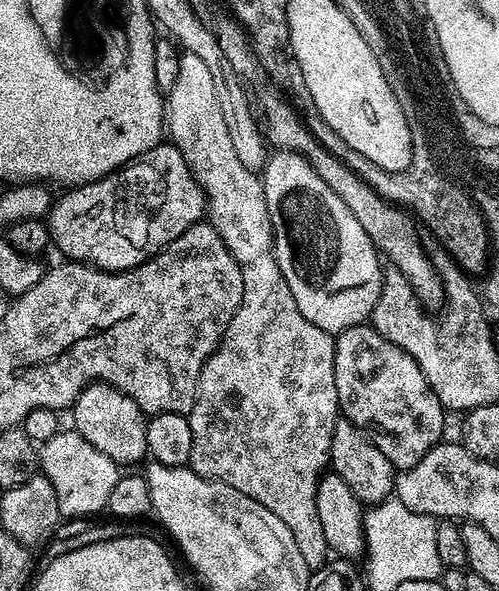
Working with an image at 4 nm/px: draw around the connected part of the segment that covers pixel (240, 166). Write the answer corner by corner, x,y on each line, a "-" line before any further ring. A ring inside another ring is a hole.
188,52
181,54
180,72
176,74
176,84
168,90
168,96
165,98
165,128
168,130
168,137
170,135
169,140
178,148
180,155
184,155
184,163
188,163
196,183
200,183
200,187
204,191
209,225
218,232
220,239
224,239
228,251
232,251
232,255
240,267
240,275
244,279
244,295
240,299
240,307
236,311
236,315
232,315
228,327
222,333
222,342
214,348
213,355
208,358
200,371
198,394
192,411
188,414
192,427
192,459
189,468
193,469
195,473
199,473
201,477
211,477
213,481
223,481
236,487
236,491
244,491
244,495
256,499
256,503
264,503
264,507
268,507
268,511
280,515
280,519
284,519
288,531
292,531
292,539
296,539
296,543
300,547
300,555
304,555
304,563
311,567
325,566
328,561
328,550
324,543
320,514
316,511
316,487
319,477
327,472
332,447
332,427
336,427
336,423
340,420
338,396
336,395
336,371
334,370
334,337
320,327
316,327
316,323
308,323
308,319
304,319
304,315
300,315
300,307
296,307
296,299
292,299
292,291
288,291
288,283
284,283
284,275
280,271
280,265
276,263
272,223
268,219
268,203
264,199
261,176
255,170
244,167
244,163
240,163
240,158
234,151
232,139
228,136
228,126
224,123
224,111
220,107
216,74
208,71
208,63
204,63
204,59

